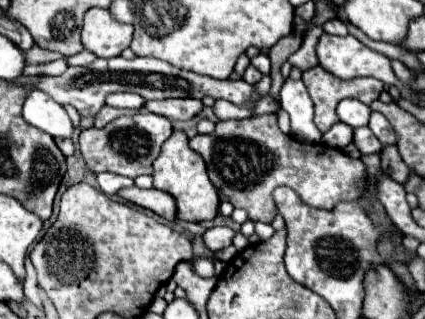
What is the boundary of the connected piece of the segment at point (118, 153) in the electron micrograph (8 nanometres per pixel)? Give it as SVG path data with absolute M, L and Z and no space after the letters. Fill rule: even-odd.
M139 112L135 116L119 116L105 128L89 128L79 136L79 148L87 162L87 168L95 174L115 172L129 178L141 174L153 174L153 160L159 156L163 142L171 136L173 124L165 116L155 116L151 112Z

